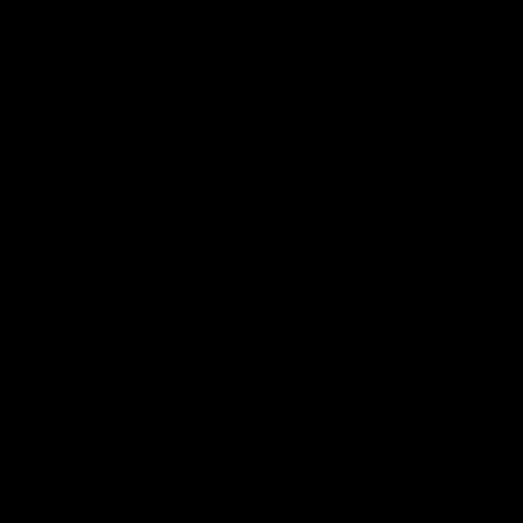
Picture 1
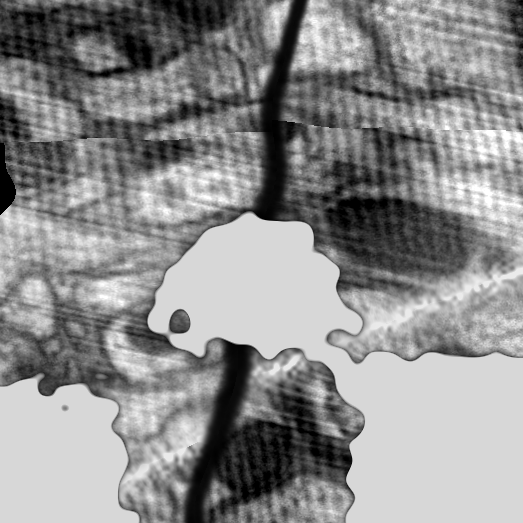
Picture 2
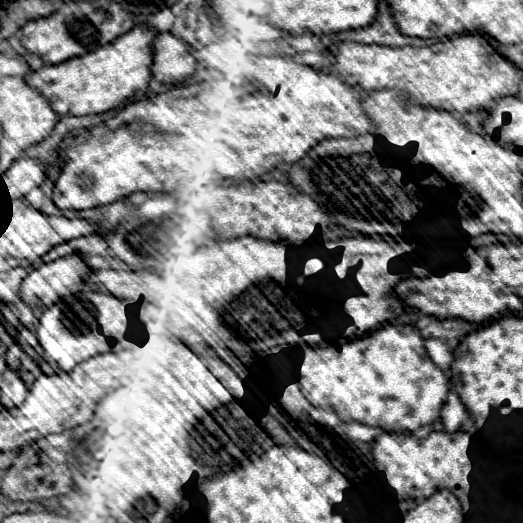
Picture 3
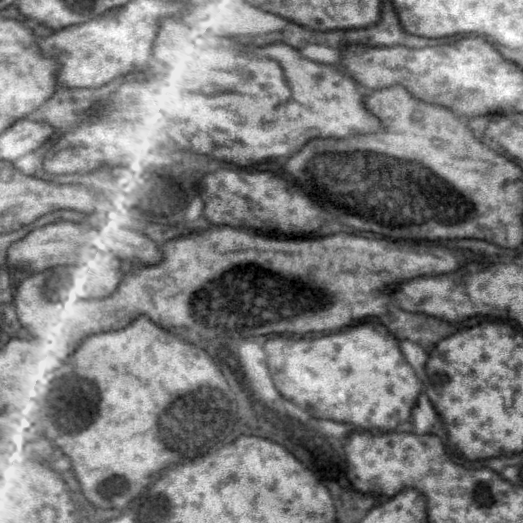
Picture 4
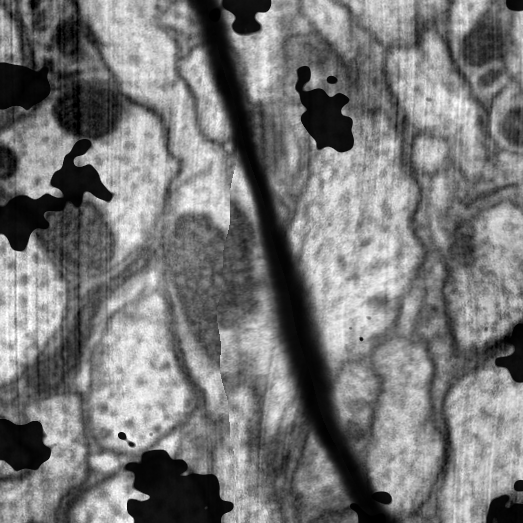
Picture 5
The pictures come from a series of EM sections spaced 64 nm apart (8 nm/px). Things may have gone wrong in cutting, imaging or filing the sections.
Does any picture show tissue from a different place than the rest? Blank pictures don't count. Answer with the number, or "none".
none

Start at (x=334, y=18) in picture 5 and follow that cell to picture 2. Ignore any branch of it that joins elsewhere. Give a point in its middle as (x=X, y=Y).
(x=89, y=186)

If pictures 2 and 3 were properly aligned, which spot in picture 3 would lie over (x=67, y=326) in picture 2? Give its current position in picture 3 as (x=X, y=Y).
(x=6, y=321)

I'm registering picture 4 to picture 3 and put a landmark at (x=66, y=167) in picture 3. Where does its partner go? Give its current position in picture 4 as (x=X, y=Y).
(x=52, y=136)

